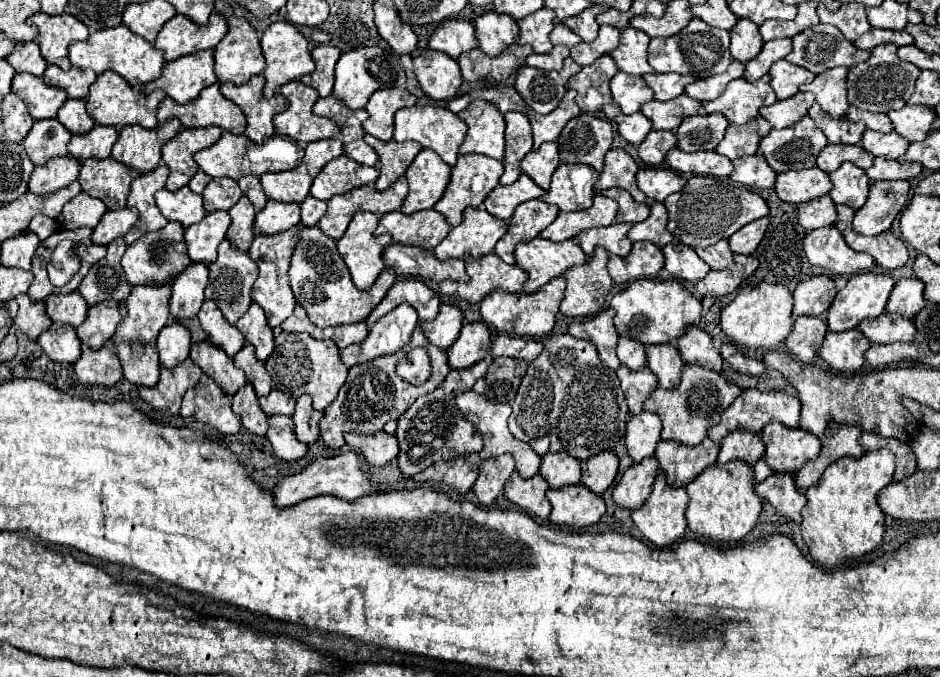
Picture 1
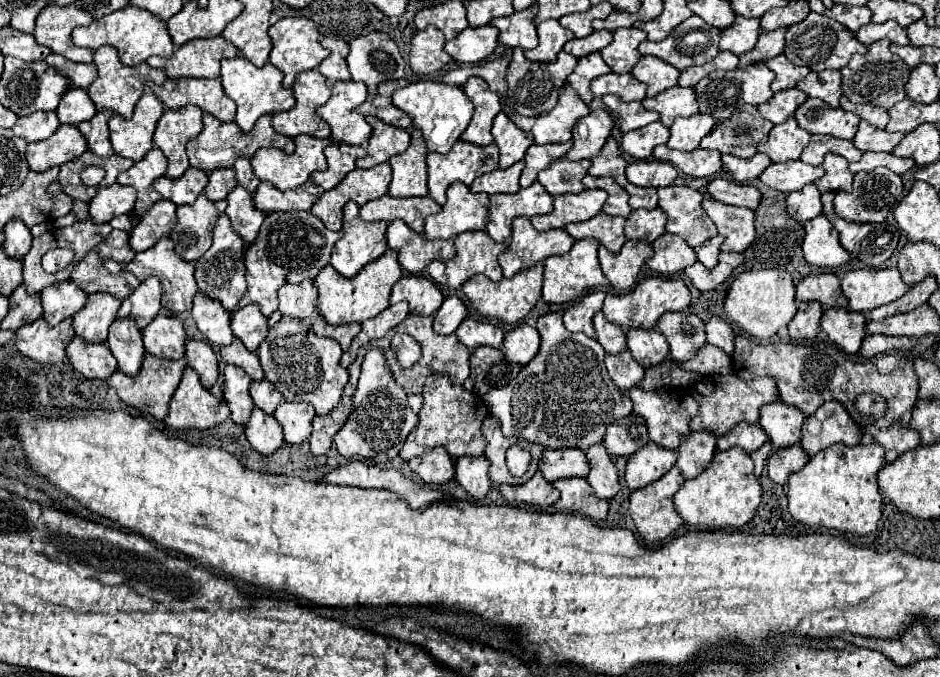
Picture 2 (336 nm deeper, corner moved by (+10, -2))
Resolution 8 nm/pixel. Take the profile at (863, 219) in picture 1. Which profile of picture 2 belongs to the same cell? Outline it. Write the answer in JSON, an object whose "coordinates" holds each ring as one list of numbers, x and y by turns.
{"coordinates":[[875,168,871,172,857,172,851,192,835,194,835,212,849,222,871,222,871,224,885,222,885,218,895,210,901,198,903,198,901,176,887,168]]}

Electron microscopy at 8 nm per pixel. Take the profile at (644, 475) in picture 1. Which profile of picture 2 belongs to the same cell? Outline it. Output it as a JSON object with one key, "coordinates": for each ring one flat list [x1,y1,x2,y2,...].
{"coordinates":[[649,442,627,460,627,472,625,472,627,486,631,490,637,490,659,480,667,470,675,466,675,460,677,450,667,450]]}

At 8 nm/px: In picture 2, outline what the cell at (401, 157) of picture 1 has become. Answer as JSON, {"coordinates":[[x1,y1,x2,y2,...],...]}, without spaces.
{"coordinates":[[367,116,367,122,373,128,371,138,367,140,367,156,357,160,357,168,373,168,381,162,387,162,391,156,401,154,409,146,409,132,403,128,391,128,375,116]]}

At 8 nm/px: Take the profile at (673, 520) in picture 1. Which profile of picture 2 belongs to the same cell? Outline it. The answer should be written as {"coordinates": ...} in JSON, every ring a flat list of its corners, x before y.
{"coordinates":[[671,468,663,478,659,478,657,482,651,482,651,486,639,488,631,492,631,500,629,500,629,514,641,534,641,538,649,544,659,542,669,538,671,534,675,534,675,530,683,524,683,518,675,512,675,504,673,504,673,494,683,486,685,478,683,474,679,474,677,468]]}

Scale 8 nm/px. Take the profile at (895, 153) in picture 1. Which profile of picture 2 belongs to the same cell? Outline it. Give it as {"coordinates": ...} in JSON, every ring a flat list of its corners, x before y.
{"coordinates":[[861,120,859,130,853,138,853,144,861,150,875,150,875,152,893,152,893,148,903,140,905,134,901,132,887,132,887,130,877,130,865,120]]}

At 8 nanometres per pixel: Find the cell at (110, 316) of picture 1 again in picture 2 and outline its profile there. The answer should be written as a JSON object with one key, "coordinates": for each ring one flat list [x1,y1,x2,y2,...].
{"coordinates":[[89,294,87,304,73,316,77,336,87,342,105,342,107,330,117,318,121,300,111,294]]}

